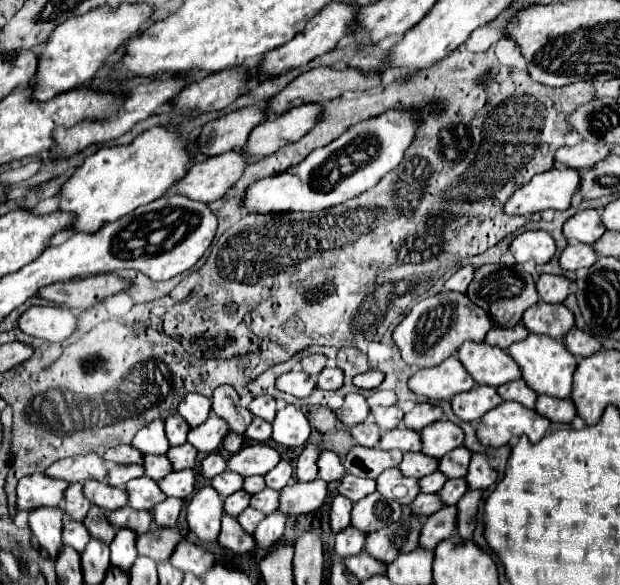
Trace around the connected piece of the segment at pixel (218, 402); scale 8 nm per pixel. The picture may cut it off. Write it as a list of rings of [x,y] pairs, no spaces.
[[[221,385],[221,387],[215,389],[213,401],[211,401],[211,411],[213,411],[217,417],[221,417],[223,421],[227,421],[227,425],[229,425],[229,429],[231,429],[233,433],[239,433],[239,435],[241,435],[241,433],[247,429],[247,425],[241,423],[241,419],[239,419],[237,407],[235,407],[235,403],[233,403],[233,399],[231,399],[231,391],[229,391],[227,385]]]

